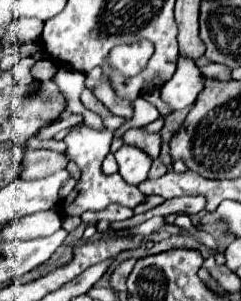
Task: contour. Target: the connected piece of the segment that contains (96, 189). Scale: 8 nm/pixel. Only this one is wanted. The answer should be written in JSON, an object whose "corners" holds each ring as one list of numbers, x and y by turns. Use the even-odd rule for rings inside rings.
{"corners":[[85,124,75,126,65,136,65,144,67,144,65,154,67,154,69,160,79,164,79,170,81,170,81,180,75,186,75,192,73,192,73,202,63,204,65,216,81,216,85,210,103,210,105,206,109,206,113,202,117,202,121,206,127,206,127,208,135,208,135,206,145,202,145,194,141,194,137,186,129,186,121,176,105,176,101,172,101,162,109,154,111,140,113,140,111,130,107,130,107,128,95,130,95,128,89,128],[79,196,81,196,81,202,79,202]]}

